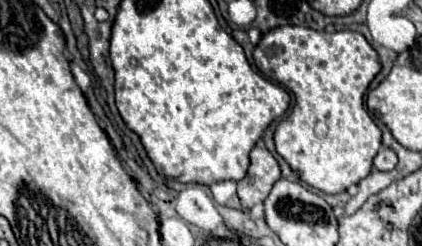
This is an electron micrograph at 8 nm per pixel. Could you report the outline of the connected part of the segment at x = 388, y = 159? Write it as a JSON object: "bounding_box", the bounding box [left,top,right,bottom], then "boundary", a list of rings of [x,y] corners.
{"bounding_box":[374,147,398,171],"boundary":[[[382,147],[382,149],[376,153],[376,157],[374,157],[374,167],[376,167],[378,171],[392,171],[392,169],[396,167],[396,163],[398,163],[398,157],[396,157],[396,153],[394,153],[392,149],[388,149],[388,147]]]}

